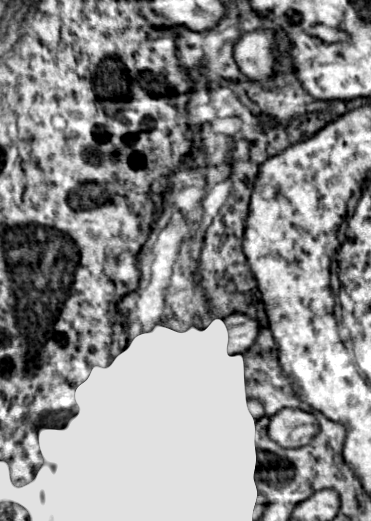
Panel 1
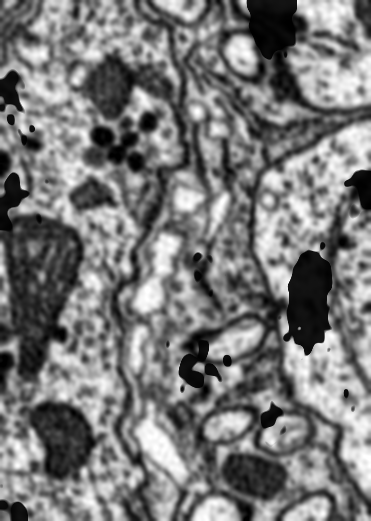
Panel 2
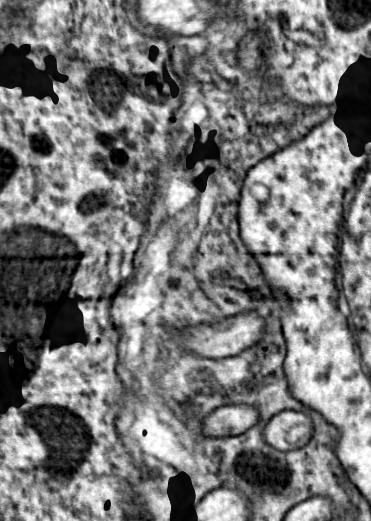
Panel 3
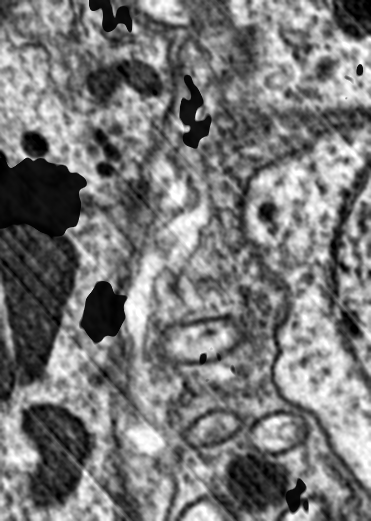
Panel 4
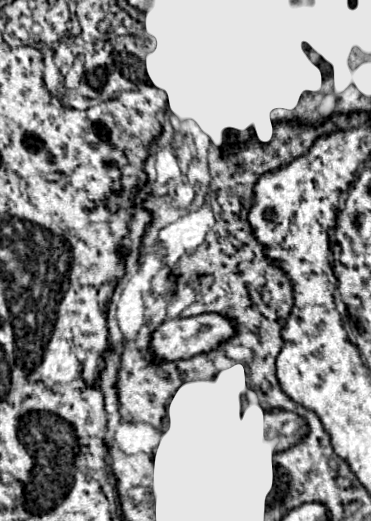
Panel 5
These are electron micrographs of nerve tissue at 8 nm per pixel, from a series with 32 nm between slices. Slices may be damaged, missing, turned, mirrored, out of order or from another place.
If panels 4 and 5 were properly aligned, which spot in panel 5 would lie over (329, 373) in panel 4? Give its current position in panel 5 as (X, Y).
(334, 370)

